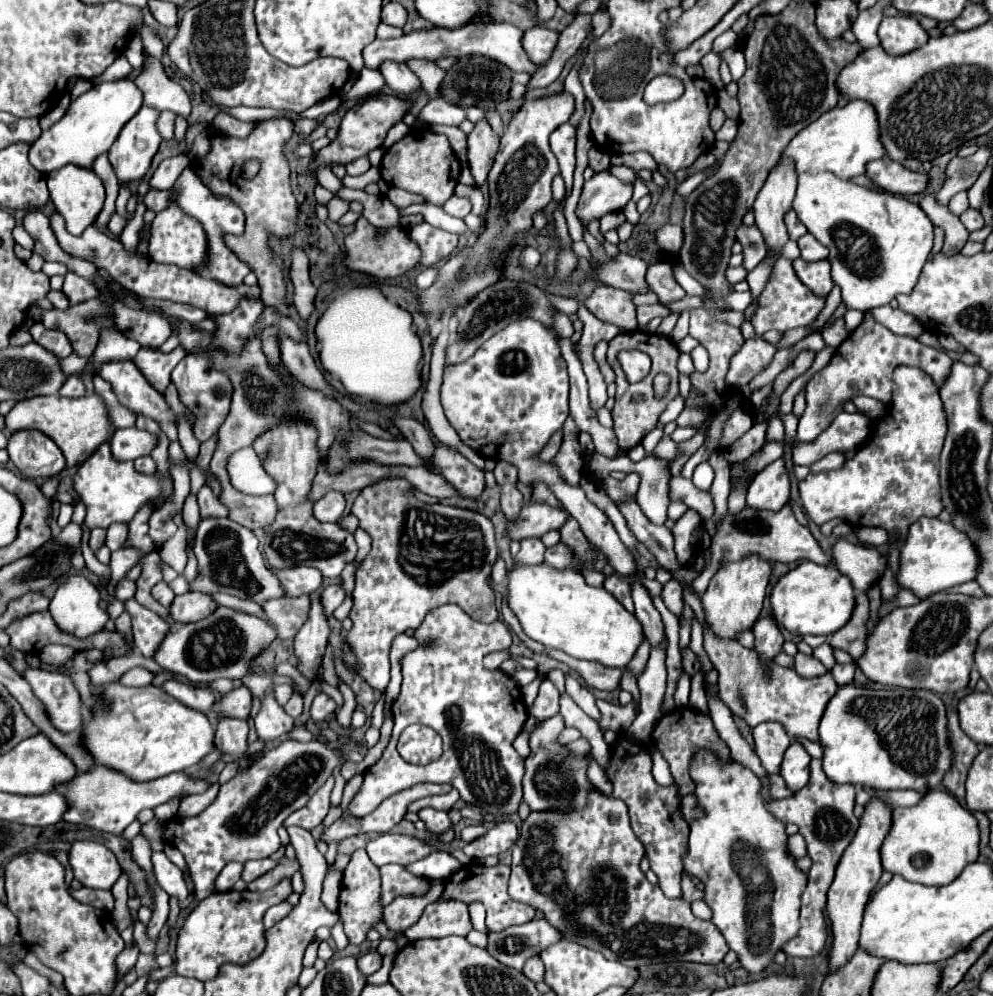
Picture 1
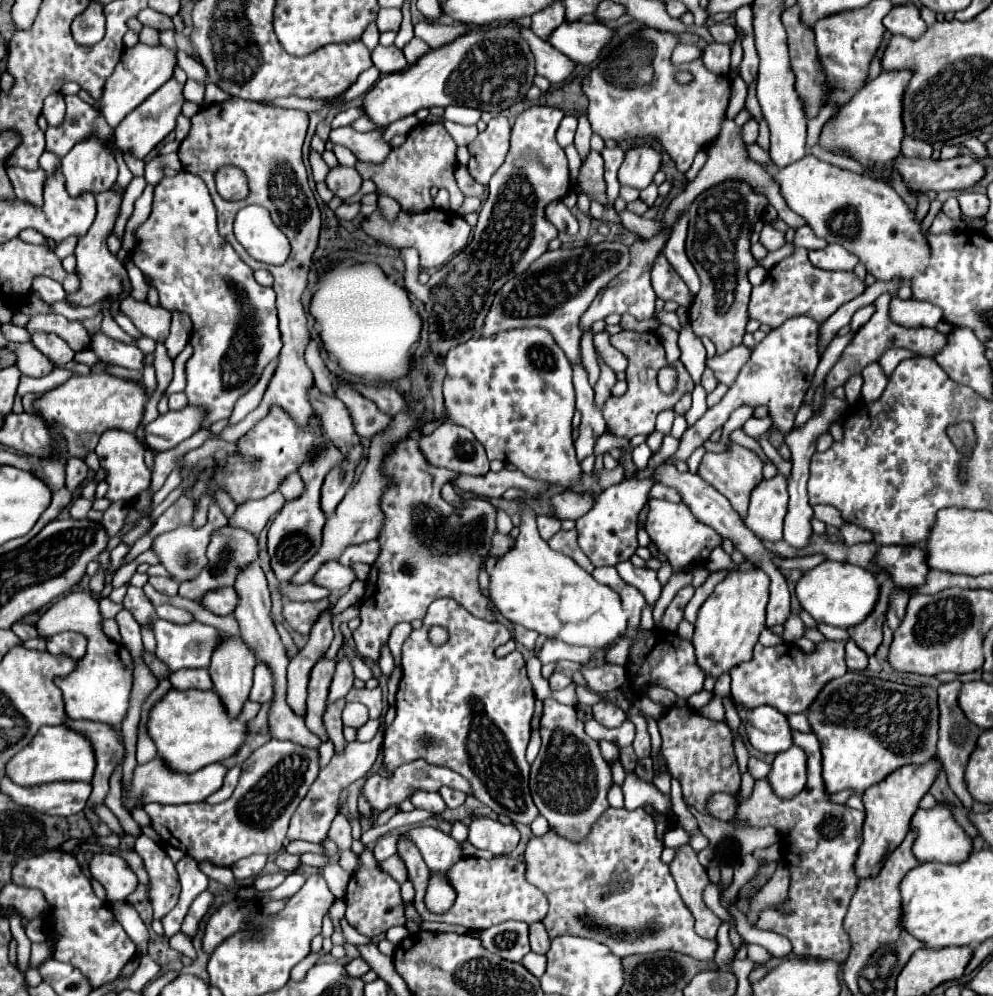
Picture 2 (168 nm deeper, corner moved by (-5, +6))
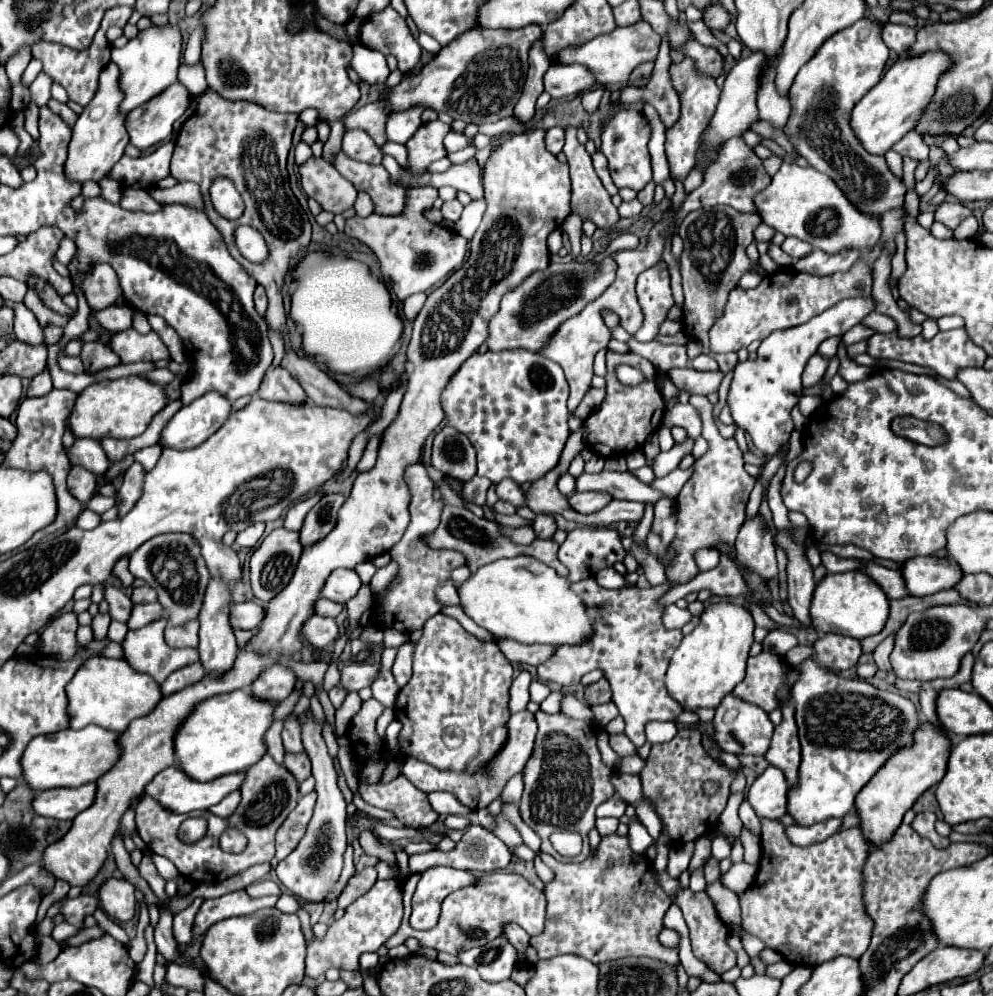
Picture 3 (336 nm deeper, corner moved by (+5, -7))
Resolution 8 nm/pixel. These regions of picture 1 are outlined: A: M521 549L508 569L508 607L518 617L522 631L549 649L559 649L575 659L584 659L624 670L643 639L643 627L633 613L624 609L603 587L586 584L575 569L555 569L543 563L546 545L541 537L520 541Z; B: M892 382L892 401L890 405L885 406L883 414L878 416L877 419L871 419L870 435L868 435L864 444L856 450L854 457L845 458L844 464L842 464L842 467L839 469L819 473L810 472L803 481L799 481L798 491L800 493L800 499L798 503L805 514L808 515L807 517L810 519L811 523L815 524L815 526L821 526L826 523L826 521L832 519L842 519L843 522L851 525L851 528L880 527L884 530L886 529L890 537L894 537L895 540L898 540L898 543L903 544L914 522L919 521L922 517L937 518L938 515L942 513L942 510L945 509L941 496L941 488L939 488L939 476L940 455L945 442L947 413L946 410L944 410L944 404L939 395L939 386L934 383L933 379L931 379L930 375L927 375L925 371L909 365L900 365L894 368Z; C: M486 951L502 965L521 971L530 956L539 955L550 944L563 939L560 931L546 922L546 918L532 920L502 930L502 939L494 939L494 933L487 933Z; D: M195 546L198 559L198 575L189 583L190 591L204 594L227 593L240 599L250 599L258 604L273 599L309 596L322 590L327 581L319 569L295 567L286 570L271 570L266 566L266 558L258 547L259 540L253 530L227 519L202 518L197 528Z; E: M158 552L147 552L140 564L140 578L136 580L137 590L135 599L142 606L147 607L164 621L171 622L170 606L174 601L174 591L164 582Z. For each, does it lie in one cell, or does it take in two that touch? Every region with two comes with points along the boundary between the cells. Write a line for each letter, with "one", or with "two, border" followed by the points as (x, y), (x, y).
A: two, border (542, 562), (528, 563), (514, 564)
B: one
C: one
D: two, border (273, 570), (280, 583), (286, 596)
E: two, border (163, 580), (157, 582), (150, 589), (150, 593), (169, 608)

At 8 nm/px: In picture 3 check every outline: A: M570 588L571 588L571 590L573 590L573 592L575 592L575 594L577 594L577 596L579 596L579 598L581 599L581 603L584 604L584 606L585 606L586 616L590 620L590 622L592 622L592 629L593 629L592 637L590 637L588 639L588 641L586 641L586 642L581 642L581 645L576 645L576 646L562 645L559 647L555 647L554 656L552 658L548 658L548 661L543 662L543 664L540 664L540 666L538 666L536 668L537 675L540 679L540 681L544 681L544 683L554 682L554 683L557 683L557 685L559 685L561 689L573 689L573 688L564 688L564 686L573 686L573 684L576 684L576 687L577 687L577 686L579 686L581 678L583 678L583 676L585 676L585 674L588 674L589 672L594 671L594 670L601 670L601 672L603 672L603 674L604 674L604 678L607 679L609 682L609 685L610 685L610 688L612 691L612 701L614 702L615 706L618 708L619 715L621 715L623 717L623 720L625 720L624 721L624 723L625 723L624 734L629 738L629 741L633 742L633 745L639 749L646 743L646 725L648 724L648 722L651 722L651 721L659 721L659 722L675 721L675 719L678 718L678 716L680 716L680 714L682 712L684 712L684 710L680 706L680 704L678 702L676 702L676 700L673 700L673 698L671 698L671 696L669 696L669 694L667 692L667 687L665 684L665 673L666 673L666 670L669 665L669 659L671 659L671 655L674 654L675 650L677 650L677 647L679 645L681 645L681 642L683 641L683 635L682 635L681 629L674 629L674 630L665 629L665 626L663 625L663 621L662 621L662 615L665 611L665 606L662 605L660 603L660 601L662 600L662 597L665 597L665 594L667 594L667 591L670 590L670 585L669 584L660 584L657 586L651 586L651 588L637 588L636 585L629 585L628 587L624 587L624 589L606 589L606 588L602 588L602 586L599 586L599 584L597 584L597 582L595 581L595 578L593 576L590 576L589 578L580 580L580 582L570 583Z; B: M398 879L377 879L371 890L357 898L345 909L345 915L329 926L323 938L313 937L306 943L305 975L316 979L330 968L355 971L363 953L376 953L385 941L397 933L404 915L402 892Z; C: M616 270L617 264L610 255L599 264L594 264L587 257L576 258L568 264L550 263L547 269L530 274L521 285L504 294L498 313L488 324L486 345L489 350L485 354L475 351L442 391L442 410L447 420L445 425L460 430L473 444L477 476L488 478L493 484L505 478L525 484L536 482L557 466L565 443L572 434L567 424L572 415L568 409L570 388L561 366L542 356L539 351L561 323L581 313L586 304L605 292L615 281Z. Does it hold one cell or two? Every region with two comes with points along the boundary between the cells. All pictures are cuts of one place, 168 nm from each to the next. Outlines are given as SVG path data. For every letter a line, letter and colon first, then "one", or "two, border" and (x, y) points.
A: one
B: one
C: two, border (489, 350), (523, 348), (538, 352)

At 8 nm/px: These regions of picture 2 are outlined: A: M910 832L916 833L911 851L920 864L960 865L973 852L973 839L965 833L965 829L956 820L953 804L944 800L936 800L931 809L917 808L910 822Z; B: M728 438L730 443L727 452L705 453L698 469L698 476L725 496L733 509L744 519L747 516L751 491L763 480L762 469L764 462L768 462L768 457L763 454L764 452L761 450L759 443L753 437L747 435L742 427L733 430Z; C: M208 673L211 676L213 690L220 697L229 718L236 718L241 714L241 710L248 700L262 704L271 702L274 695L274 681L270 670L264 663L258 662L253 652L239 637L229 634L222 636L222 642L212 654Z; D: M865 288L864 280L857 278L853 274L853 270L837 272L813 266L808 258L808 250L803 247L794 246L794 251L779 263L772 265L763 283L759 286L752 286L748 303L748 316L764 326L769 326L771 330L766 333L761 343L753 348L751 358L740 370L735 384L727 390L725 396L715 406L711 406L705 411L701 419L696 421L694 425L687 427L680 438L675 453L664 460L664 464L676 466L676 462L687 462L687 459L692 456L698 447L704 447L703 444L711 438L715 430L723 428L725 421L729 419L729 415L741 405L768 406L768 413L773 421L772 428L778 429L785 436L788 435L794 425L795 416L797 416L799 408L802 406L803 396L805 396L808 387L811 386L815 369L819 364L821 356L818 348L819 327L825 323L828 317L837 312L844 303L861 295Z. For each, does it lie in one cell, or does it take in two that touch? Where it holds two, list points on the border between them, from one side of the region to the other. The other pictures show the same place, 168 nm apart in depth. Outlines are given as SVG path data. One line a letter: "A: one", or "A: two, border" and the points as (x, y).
A: one
B: two, border (730, 442), (733, 441), (754, 450), (763, 462)
C: two, border (258, 662), (253, 667), (249, 699)
D: two, border (819, 326), (812, 318), (801, 313), (798, 316), (792, 316), (771, 329)

